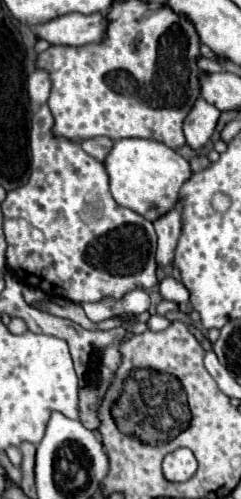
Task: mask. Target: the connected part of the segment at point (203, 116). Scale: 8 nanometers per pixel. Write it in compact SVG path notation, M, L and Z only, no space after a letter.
M198 97L188 117L184 119L186 143L192 149L200 149L212 137L218 117L220 117L220 111L214 105L206 103L202 97Z

